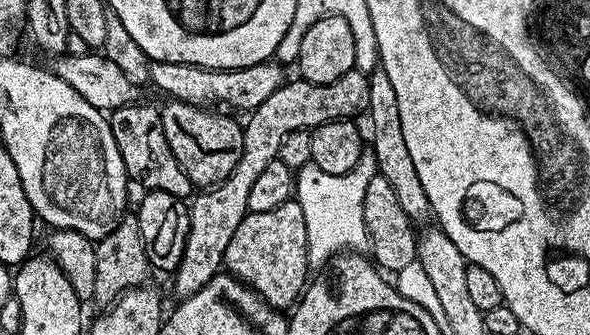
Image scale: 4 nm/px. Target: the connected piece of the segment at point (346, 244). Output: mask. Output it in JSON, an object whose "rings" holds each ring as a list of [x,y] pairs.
{"rings":[[[364,153],[356,165],[348,173],[333,175],[324,173],[320,165],[315,163],[306,163],[296,171],[294,189],[300,209],[304,209],[304,221],[306,222],[306,232],[308,233],[307,255],[310,256],[310,267],[316,269],[325,268],[335,255],[343,253],[358,253],[367,246],[366,226],[364,225],[364,189],[368,189],[368,181],[378,174],[378,166],[374,160],[373,154]]]}

